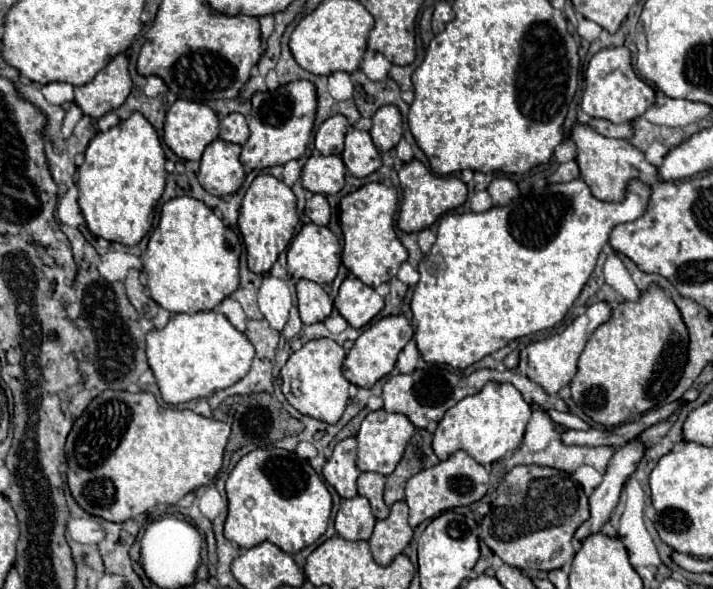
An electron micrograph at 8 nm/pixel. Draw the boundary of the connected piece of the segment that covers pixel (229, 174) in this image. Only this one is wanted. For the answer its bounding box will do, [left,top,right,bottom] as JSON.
[197,138,245,196]

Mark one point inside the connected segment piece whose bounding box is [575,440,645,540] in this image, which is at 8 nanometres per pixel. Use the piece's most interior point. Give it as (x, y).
(603, 501)

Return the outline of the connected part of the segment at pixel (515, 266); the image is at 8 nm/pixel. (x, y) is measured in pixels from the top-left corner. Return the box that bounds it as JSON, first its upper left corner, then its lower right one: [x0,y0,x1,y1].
[411,178,651,368]

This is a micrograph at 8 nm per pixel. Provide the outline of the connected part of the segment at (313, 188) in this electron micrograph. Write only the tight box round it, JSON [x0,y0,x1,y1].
[301,156,345,194]

